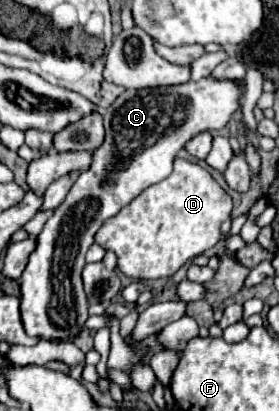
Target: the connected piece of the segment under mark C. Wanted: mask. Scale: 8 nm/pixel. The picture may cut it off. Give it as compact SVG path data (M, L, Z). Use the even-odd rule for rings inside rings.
M202 78L198 82L186 82L180 86L160 86L160 88L144 88L144 90L126 90L120 94L106 110L102 110L106 140L94 150L94 162L90 170L78 176L74 186L70 188L66 200L54 210L54 214L44 224L42 232L36 236L36 248L30 254L30 262L22 274L22 322L28 336L36 336L42 340L66 340L70 336L78 336L88 320L88 300L82 288L82 270L86 266L86 252L94 244L94 234L108 218L114 218L118 210L122 210L128 202L132 202L146 186L152 186L172 172L172 162L180 148L200 132L222 130L230 116L238 108L238 100L244 88L238 82L230 80L212 80Z

